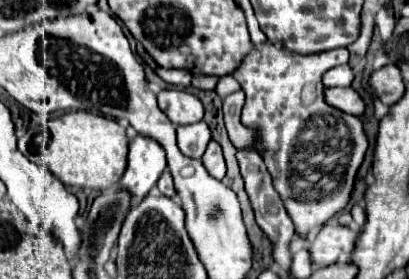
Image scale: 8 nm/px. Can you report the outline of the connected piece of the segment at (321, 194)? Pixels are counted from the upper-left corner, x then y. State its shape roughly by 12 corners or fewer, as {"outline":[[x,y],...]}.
{"outline":[[266,42],[232,72],[242,122],[296,232],[316,234],[350,194],[362,120],[322,100],[347,48]]}

